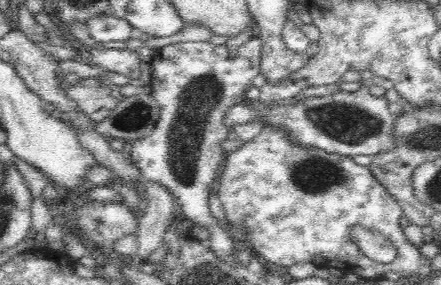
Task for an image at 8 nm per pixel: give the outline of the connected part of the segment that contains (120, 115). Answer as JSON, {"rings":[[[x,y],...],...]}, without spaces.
{"rings":[[[145,93],[119,100],[110,116],[96,123],[96,129],[110,139],[127,143],[149,136],[160,119],[159,103]]]}

